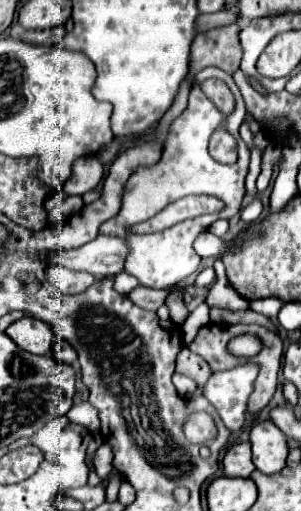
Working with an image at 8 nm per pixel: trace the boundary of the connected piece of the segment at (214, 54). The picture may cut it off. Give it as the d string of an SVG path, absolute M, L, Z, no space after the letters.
M229 24L199 34L191 46L189 72L195 76L199 70L207 66L217 66L227 74L239 70L239 62L243 56L239 32L239 24Z

